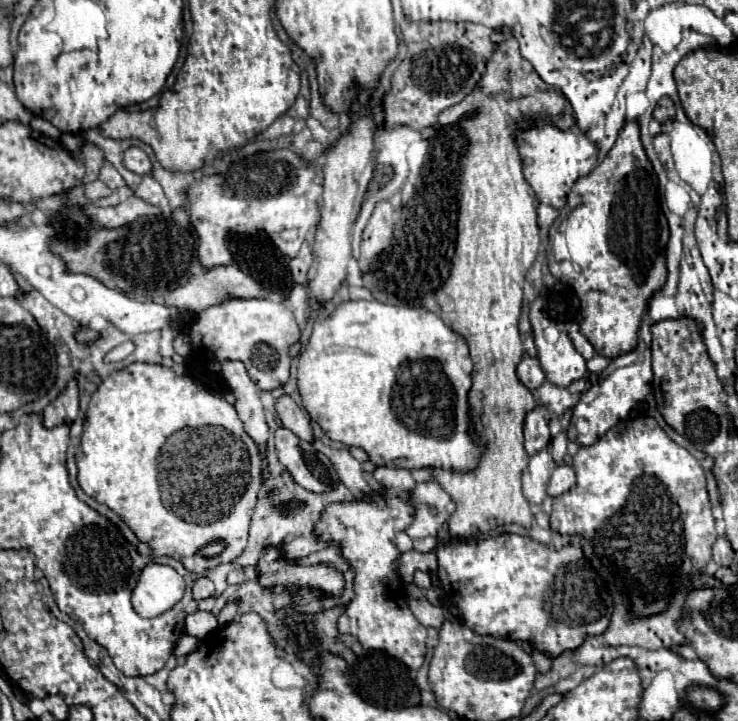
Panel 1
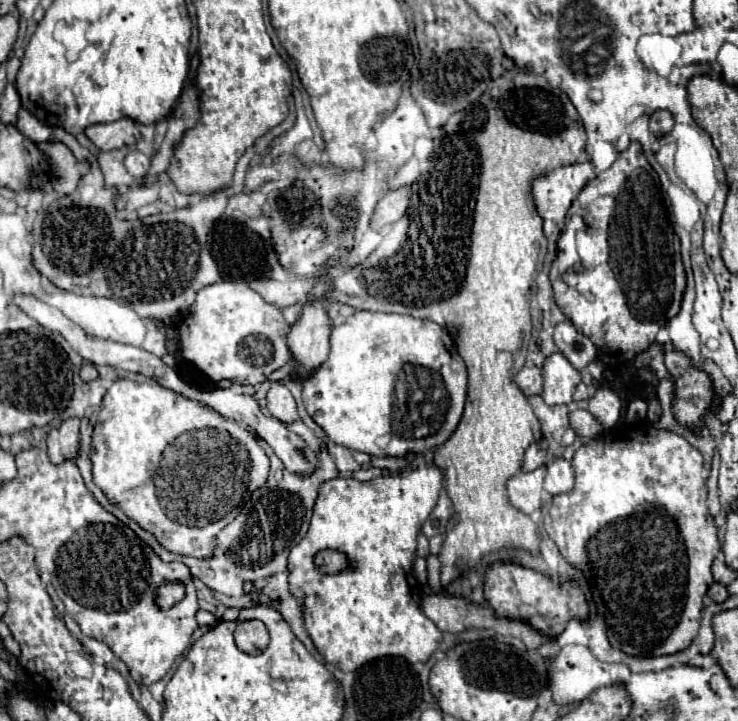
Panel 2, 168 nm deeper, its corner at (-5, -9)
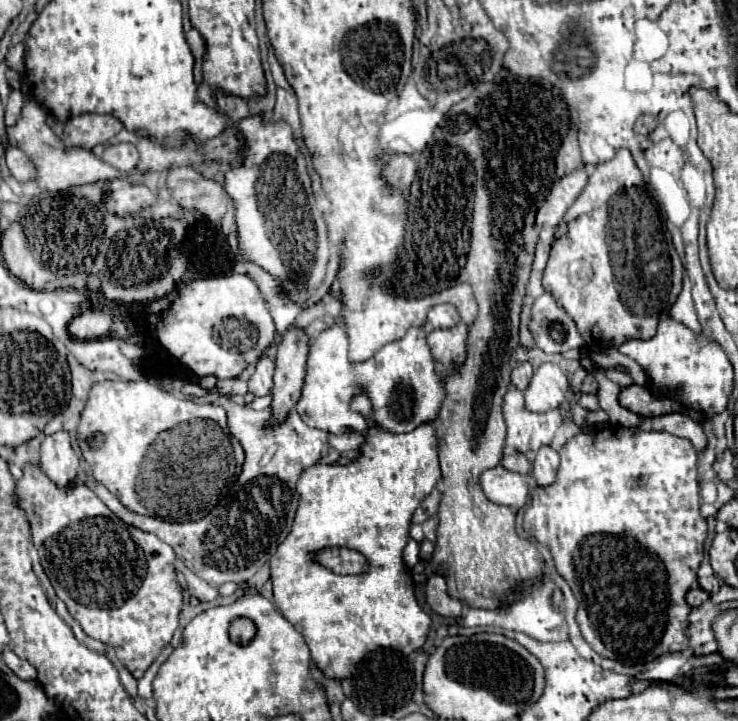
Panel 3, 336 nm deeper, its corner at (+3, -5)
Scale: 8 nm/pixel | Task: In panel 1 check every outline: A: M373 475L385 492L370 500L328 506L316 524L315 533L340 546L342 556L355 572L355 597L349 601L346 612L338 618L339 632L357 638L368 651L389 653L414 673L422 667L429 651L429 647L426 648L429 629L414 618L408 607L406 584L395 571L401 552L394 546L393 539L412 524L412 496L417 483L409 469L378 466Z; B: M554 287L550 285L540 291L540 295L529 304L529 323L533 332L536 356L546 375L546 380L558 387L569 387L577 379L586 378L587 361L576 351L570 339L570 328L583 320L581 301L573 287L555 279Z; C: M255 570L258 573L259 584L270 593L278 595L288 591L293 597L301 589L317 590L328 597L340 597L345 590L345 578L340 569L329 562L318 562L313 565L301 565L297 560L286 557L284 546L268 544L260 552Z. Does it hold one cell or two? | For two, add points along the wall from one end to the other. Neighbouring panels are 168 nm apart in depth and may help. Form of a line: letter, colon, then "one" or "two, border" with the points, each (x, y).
A: one
B: one
C: one

